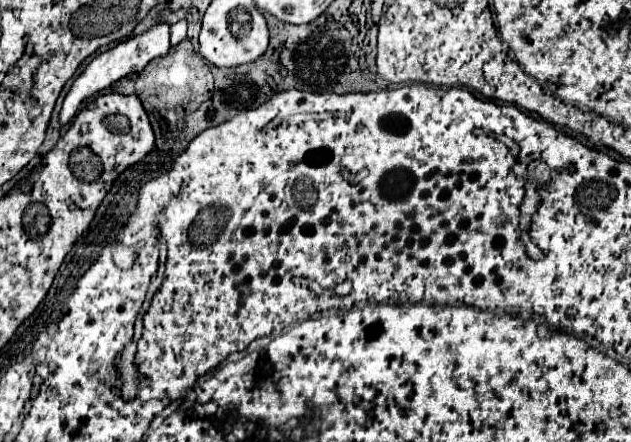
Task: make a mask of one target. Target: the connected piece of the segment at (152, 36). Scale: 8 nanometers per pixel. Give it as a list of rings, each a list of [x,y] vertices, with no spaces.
[[[164,22],[164,24],[158,24],[158,26],[150,28],[148,32],[140,34],[140,36],[132,36],[132,38],[120,42],[118,46],[114,46],[114,48],[98,54],[98,56],[84,68],[84,72],[74,80],[70,92],[66,94],[64,106],[62,106],[62,110],[60,110],[60,126],[66,126],[66,124],[76,116],[80,104],[82,104],[86,98],[90,98],[90,96],[94,96],[94,94],[110,88],[114,82],[118,82],[120,78],[124,78],[124,76],[128,76],[128,74],[132,74],[132,72],[142,72],[142,68],[146,68],[146,64],[148,64],[150,60],[154,60],[154,58],[158,58],[158,56],[166,56],[168,50],[170,50],[170,26]]]

